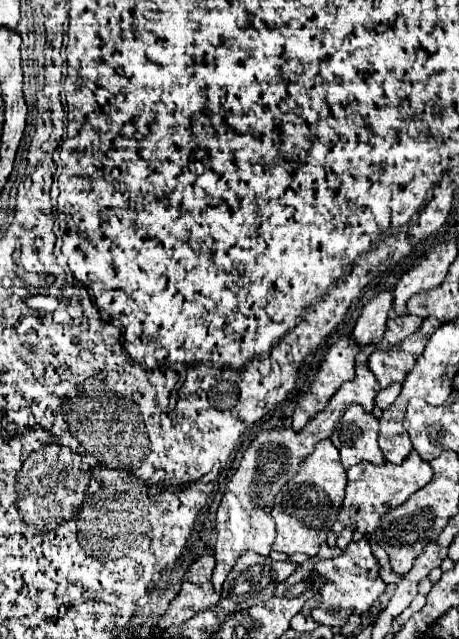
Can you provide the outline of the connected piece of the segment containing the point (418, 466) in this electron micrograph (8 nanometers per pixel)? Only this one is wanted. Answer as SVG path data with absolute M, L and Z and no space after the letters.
M416 449L410 451L410 455L400 463L384 463L384 465L372 465L372 463L358 463L356 467L350 467L348 471L348 487L346 497L342 501L342 509L338 513L338 521L334 523L332 531L328 533L328 545L336 547L336 539L346 527L356 527L360 533L374 533L382 525L382 517L396 507L400 507L412 493L422 489L432 481L432 467L428 461L424 461Z

